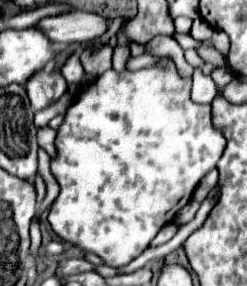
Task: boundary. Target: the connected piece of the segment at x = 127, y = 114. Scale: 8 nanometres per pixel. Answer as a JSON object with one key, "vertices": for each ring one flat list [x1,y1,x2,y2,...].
{"vertices":[[161,57,155,67,139,69,137,73,117,73,113,69,105,71,93,83,87,83,81,87,81,93,75,97,73,105,67,109,63,125,57,131,57,137,55,137,57,157,51,157,51,173,57,179,61,191,59,191,59,197,55,199,47,219,49,219,51,229,63,241,67,241,67,243,71,243,83,251,95,253,97,257,103,259,105,265,119,269,119,267,125,267,135,257,139,257,149,247,151,239,159,233,159,229,163,225,171,223,175,219,175,213,189,203,189,199,191,199,195,187,199,185,199,181,203,179,203,175,207,175,217,165,217,161,221,159,221,155,225,151,225,143,227,143,223,133,211,121,211,105,193,103,189,93,191,93,191,77,181,77,175,63,169,57]]}

